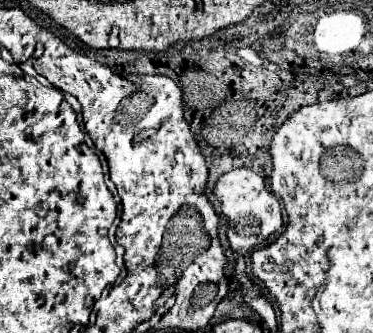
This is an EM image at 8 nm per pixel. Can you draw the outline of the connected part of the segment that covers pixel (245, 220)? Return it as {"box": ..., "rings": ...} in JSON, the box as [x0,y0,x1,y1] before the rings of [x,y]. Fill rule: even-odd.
{"box":[213,168,283,254],"rings":[[[247,168],[229,170],[213,186],[213,194],[221,202],[221,212],[227,218],[227,238],[229,246],[235,254],[245,254],[255,246],[263,244],[273,232],[277,232],[283,224],[281,206],[277,198],[265,188],[265,182],[259,174]]]}

